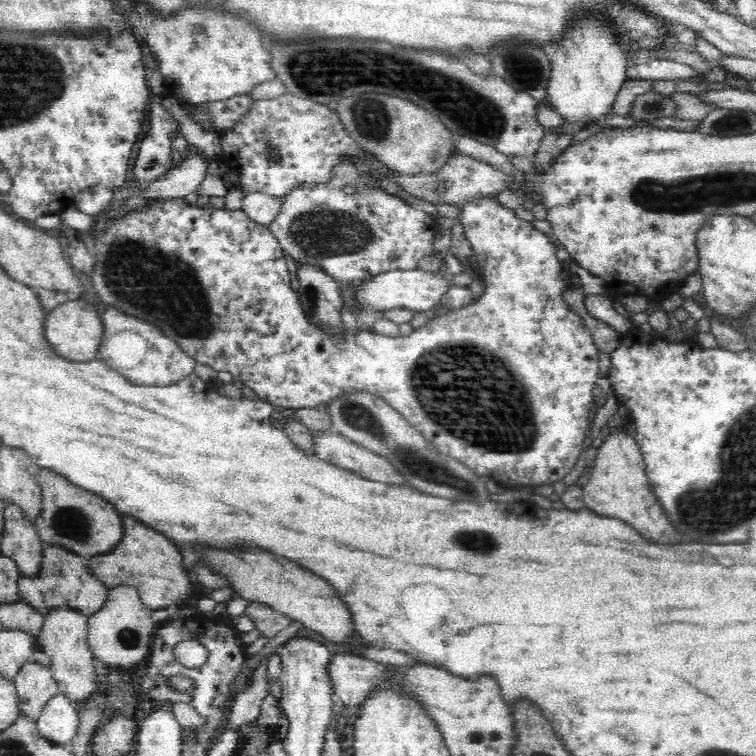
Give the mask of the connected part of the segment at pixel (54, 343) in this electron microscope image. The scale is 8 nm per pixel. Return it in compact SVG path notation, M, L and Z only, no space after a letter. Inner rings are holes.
M68 301L48 313L44 324L44 339L57 358L68 363L88 363L98 358L102 342L102 322L96 310L87 302Z

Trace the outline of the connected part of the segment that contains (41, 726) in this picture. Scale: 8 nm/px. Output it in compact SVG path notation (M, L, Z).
M58 693L44 706L36 720L41 739L59 748L70 748L78 734L79 712L78 707Z

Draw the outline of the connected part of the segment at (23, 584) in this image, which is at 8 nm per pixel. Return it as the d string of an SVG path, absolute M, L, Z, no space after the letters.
M45 546L42 570L38 577L34 581L21 578L19 591L23 603L44 617L54 610L71 610L90 618L100 610L108 598L109 590L91 573L87 559L57 546Z

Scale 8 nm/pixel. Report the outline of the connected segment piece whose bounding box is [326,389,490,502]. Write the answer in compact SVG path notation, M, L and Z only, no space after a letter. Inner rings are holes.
M354 389L338 393L326 402L326 414L330 416L331 427L350 441L374 454L387 458L406 479L412 482L414 490L424 492L428 496L444 498L450 502L488 502L490 492L486 490L484 482L480 480L472 469L454 461L450 457L442 456L437 450L424 441L393 409L386 399L368 389ZM474 496L474 498L468 498Z

